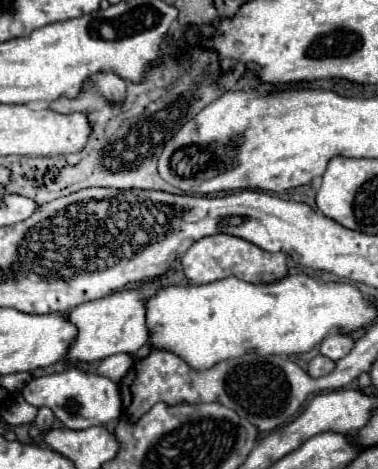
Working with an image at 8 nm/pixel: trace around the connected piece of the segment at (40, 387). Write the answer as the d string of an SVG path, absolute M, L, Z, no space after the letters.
M68 368L64 372L56 372L42 378L32 378L24 388L22 396L32 406L48 406L56 418L70 430L84 430L90 426L106 424L122 414L122 398L118 386L104 376L86 374L78 368Z

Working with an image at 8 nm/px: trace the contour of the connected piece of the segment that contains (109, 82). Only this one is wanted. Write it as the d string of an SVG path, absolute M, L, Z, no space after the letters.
M96 72L94 74L94 82L98 86L98 90L108 98L108 100L122 100L124 92L126 92L126 80L120 78L114 72Z

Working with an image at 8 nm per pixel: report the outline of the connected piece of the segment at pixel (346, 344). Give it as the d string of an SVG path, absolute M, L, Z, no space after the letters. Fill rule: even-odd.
M330 334L320 344L320 354L328 356L330 360L340 360L352 350L352 346L354 346L354 340L350 334Z

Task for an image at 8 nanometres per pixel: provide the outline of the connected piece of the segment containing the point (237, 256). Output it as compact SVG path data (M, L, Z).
M214 234L198 240L184 256L182 256L182 268L188 280L194 284L208 284L216 282L228 276L236 276L244 282L252 284L272 284L288 276L288 264L286 264L286 254L284 252L266 252L258 248L256 244L242 240L238 236L230 234Z

